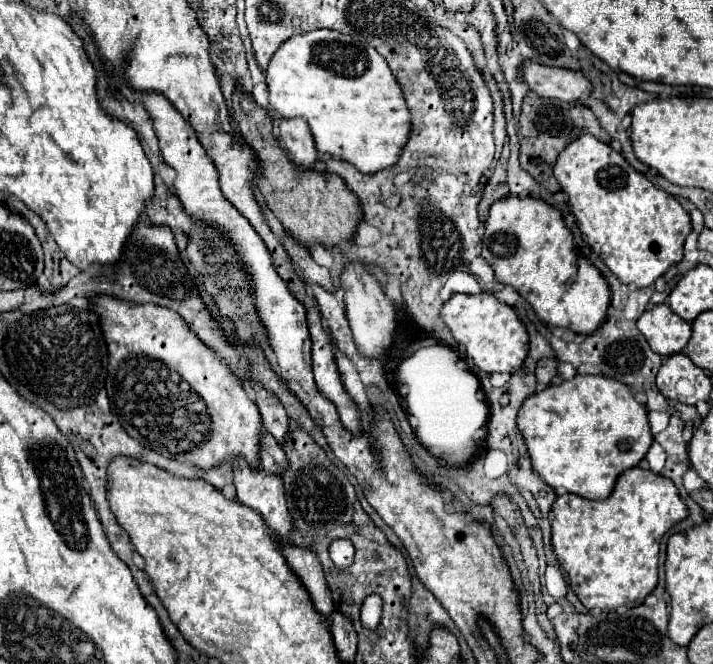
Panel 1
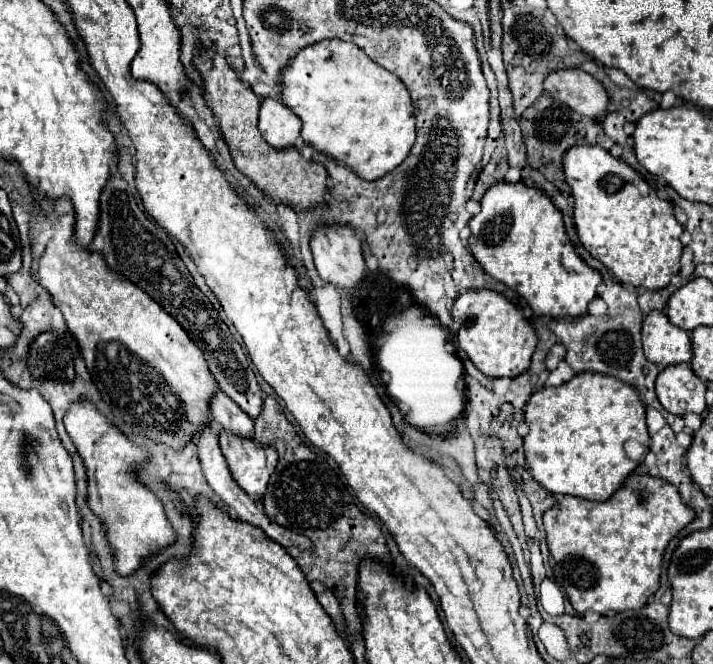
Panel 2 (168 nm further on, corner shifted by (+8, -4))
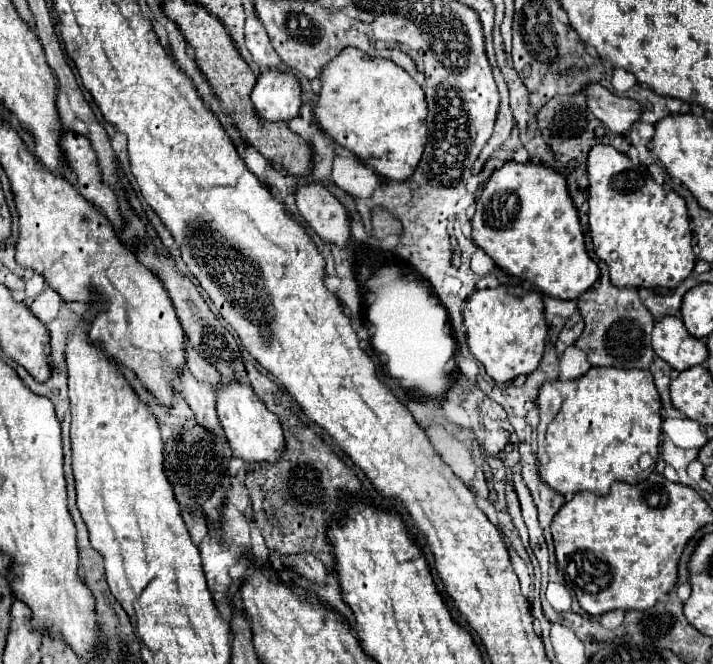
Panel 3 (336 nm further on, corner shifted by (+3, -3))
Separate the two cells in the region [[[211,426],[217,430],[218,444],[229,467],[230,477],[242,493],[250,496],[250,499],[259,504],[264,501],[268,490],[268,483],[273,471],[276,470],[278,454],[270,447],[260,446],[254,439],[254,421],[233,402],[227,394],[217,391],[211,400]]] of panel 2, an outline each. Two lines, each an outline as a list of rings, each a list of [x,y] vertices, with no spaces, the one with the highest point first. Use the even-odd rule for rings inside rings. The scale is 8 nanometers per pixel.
[[[217,391],[211,400],[211,426],[238,438],[254,439],[254,421],[227,394]]]
[[[220,429],[217,433],[230,477],[242,493],[261,504],[278,463],[276,450],[260,446],[255,439],[238,438],[226,430]]]

